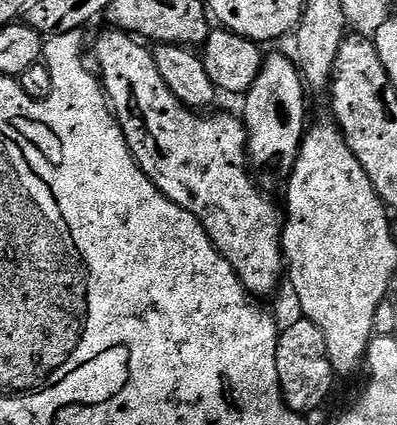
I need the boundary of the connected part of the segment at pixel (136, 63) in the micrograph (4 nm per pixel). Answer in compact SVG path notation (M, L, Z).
M109 31L94 44L94 56L98 59L97 71L106 98L110 101L120 130L140 170L169 200L176 202L176 206L188 210L188 214L201 222L216 250L232 266L232 270L238 272L240 282L251 297L263 298L269 292L276 291L278 283L284 280L284 212L258 189L257 182L250 177L245 124L237 115L204 116L208 114L199 114L182 104L160 76L153 51L141 39L128 32Z

